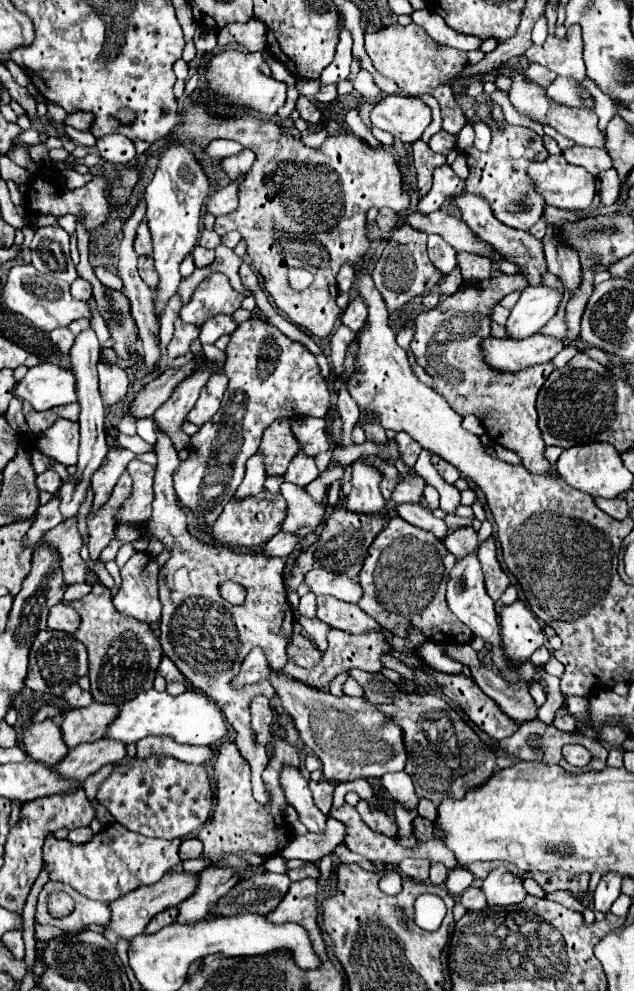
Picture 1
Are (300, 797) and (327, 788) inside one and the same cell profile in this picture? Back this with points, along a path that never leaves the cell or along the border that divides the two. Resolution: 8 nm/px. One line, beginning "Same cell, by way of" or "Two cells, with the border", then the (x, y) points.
Two cells, with the border (309, 780), (308, 785), (310, 791), (312, 792), (312, 797), (314, 803), (316, 804), (316, 807), (320, 809), (320, 811), (324, 815), (327, 815)

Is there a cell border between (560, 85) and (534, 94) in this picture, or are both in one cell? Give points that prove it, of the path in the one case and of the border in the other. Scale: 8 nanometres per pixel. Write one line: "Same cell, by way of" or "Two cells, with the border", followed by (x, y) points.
Two cells, with the border (546, 88), (548, 97), (551, 97), (554, 101), (556, 101), (556, 103), (569, 105), (570, 107), (588, 108), (589, 110), (592, 109)

